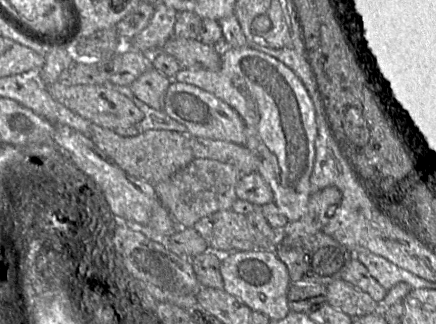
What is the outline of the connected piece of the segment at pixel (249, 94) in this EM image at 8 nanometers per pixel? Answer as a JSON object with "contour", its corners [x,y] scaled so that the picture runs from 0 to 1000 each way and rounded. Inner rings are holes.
{"contour":[[[516,145],[505,154],[505,176],[507,210],[500,219],[415,210],[394,247],[440,259],[491,290],[553,358],[564,395],[562,451],[594,485],[589,531],[619,574],[626,623],[663,685],[683,682],[706,645],[711,546],[722,500],[727,386],[716,306],[688,241],[622,170],[573,145]]]}

